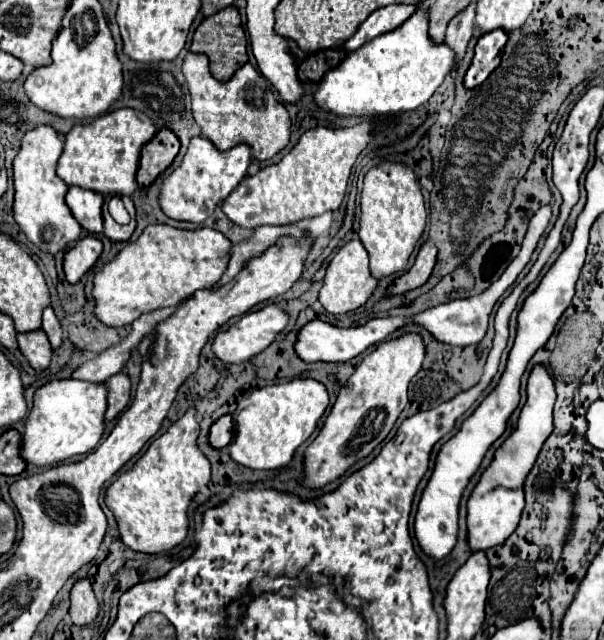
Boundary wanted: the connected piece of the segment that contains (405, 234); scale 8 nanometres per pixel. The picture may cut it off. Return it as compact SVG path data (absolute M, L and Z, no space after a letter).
M382 160L378 166L370 168L364 176L362 202L360 202L360 240L370 254L370 272L378 280L382 276L402 272L408 264L408 258L426 228L426 206L418 176L404 162Z

